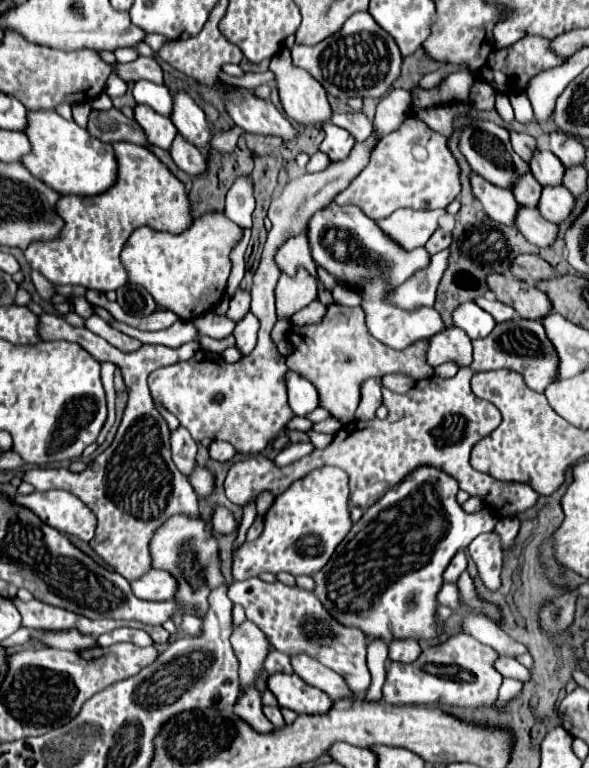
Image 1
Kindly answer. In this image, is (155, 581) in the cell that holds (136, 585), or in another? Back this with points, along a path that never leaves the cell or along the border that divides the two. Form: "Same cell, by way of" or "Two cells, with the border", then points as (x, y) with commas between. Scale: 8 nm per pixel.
Same cell, by way of (146, 588)

